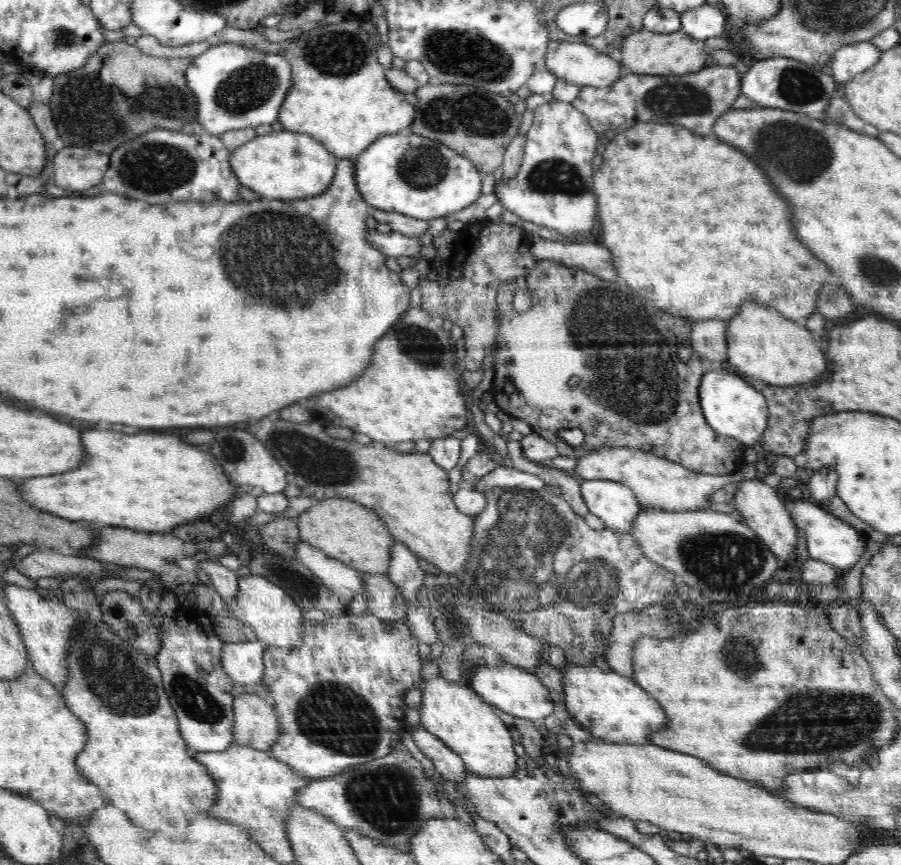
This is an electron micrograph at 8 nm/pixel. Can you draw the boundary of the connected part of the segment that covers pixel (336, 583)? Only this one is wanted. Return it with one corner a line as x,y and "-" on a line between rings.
302,540
297,546
295,559
304,563
308,570
322,580
326,588
337,594
346,604
354,600
362,591
365,574
347,566
340,560
328,557
324,552

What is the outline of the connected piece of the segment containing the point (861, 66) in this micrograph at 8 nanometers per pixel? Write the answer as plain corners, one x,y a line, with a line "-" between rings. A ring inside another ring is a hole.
870,41
847,44
834,51
828,68
840,85
852,81
854,76
872,70
880,60
881,50

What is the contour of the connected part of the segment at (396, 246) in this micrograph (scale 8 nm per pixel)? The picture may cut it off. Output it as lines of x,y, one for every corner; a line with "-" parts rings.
367,230
366,241
372,243
386,255
390,262
399,256
413,256
420,254
422,242
418,236
411,237
403,235
400,232
390,231
389,233
380,233
377,230

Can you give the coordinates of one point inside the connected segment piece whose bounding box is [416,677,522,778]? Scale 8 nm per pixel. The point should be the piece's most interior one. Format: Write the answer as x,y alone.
453,712

